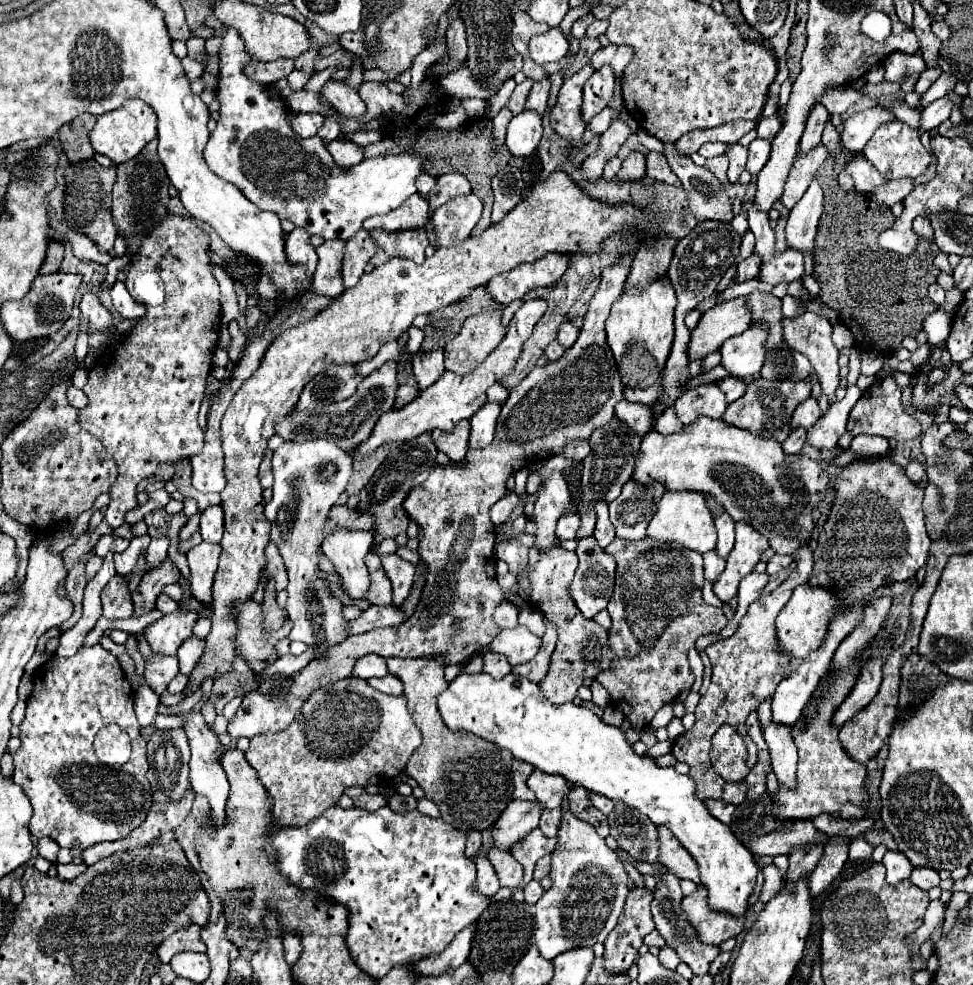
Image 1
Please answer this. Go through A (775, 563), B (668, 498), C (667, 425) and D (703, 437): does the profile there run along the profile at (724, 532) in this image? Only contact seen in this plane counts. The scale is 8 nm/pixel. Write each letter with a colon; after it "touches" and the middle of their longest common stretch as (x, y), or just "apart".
A: apart
B: touches (716, 533)
C: apart
D: touches (730, 516)

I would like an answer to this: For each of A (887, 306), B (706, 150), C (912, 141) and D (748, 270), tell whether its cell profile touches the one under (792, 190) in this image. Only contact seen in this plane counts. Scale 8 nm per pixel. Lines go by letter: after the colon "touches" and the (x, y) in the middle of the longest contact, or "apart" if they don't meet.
A: touches (821, 165)
B: apart
C: apart
D: apart

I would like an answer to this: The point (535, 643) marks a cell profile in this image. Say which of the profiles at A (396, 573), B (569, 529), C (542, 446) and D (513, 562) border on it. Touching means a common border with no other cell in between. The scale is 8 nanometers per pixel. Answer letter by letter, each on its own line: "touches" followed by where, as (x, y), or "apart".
A: apart
B: apart
C: touches (494, 638)
D: apart

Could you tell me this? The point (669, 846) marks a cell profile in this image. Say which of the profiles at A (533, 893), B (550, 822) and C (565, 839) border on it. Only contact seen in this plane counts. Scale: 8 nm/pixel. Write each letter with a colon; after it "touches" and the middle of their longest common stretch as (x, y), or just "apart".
A: apart
B: apart
C: apart

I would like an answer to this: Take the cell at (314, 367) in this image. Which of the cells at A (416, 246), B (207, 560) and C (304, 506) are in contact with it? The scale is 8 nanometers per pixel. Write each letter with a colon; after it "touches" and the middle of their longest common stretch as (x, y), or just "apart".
A: touches (401, 258)
B: touches (214, 575)
C: touches (267, 519)

